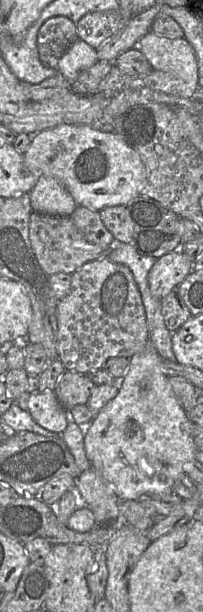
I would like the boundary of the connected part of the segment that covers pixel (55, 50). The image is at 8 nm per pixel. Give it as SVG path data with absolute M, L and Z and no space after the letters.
M65 16L49 18L38 33L38 53L41 63L45 67L57 69L60 58L77 39L76 23Z

